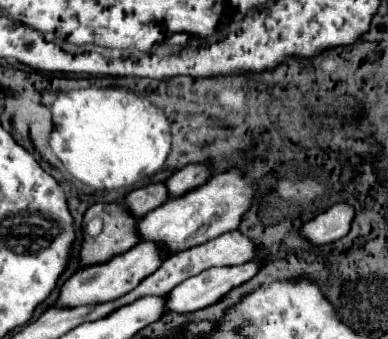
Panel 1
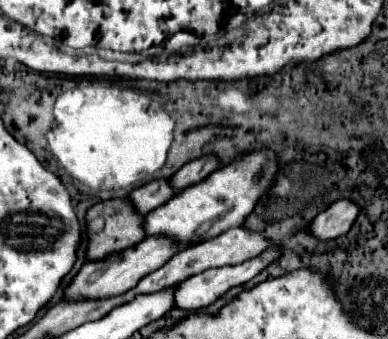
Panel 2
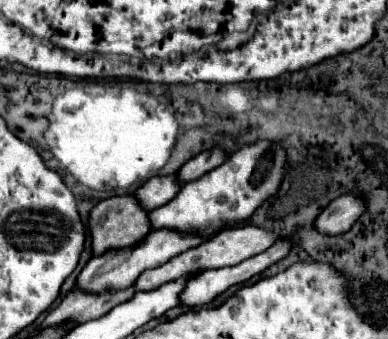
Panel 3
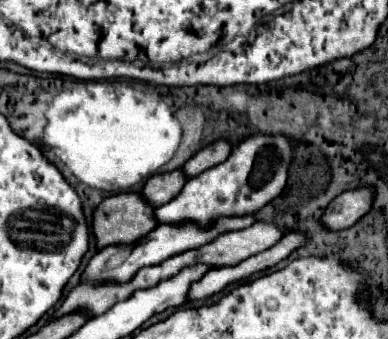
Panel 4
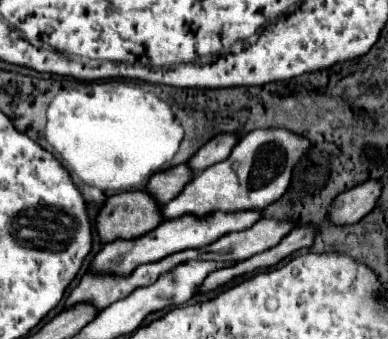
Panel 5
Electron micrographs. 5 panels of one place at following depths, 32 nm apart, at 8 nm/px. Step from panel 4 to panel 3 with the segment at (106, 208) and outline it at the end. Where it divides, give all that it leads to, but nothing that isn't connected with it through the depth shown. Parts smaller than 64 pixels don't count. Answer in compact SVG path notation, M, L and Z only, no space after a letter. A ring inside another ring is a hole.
M126 194L126 196L112 196L102 200L98 206L92 210L92 250L104 252L104 248L126 248L128 244L140 242L148 232L150 232L150 220L148 220L148 210L140 206L136 196Z

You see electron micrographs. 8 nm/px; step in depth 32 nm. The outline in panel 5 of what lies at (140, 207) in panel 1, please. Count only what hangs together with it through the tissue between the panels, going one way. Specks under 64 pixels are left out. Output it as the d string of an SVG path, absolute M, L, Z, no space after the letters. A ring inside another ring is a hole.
M184 162L184 164L178 164L178 166L166 168L162 172L156 172L156 176L152 176L152 180L148 182L148 188L146 190L160 204L166 204L174 196L178 196L192 178L194 178L194 172L188 166L188 162Z

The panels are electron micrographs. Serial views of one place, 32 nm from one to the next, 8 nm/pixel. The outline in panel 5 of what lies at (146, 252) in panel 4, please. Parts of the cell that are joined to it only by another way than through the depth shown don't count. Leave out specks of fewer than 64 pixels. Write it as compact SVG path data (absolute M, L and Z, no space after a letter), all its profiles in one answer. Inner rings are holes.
M236 210L236 212L212 212L210 216L194 216L184 214L174 220L164 220L158 228L152 232L134 238L134 240L114 240L104 244L100 254L94 258L92 268L112 268L112 272L130 272L136 268L136 264L146 264L152 260L162 260L164 256L172 252L180 252L186 248L204 248L212 244L216 238L228 234L228 232L240 232L244 228L250 228L262 218L262 210Z

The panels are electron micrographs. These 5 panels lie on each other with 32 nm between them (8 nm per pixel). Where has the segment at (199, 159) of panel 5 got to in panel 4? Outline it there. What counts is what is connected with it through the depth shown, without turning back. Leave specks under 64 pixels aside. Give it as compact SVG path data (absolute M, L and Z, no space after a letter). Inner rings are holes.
M216 140L212 144L208 144L206 148L202 148L198 154L194 154L186 164L184 164L184 172L188 178L198 176L200 172L204 172L206 168L212 168L220 162L224 162L232 152L232 144L228 140Z

